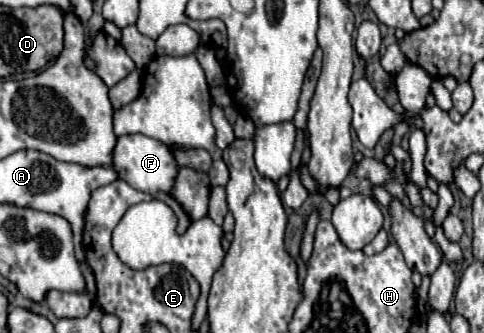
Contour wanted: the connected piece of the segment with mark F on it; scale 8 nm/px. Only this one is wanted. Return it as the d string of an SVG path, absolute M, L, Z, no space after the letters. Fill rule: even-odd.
M123 135L117 139L113 151L113 169L119 173L119 179L127 181L131 187L147 193L169 191L177 175L177 161L165 143L147 135Z

